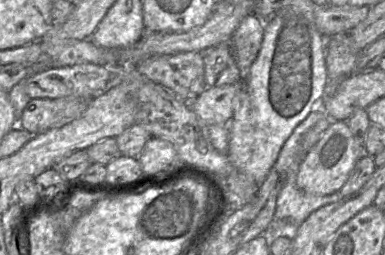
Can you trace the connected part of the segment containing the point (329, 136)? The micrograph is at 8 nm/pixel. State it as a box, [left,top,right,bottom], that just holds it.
[297,121,365,195]

